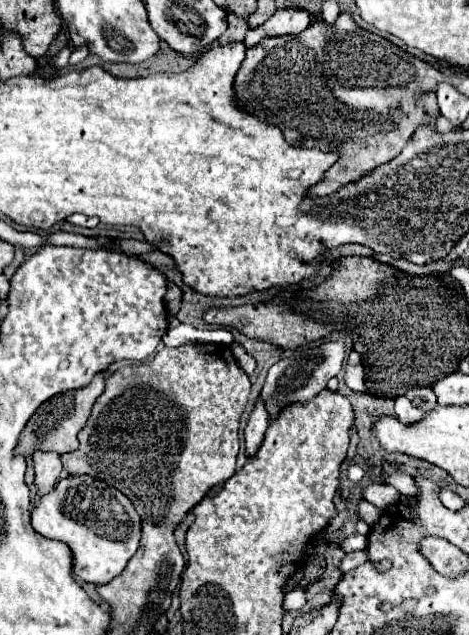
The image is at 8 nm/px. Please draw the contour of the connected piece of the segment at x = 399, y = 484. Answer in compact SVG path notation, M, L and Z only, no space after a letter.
M394 472L394 474L386 476L384 482L390 484L390 486L394 486L404 496L412 496L414 492L418 492L418 488L414 486L414 480L408 474L404 474L404 472Z

